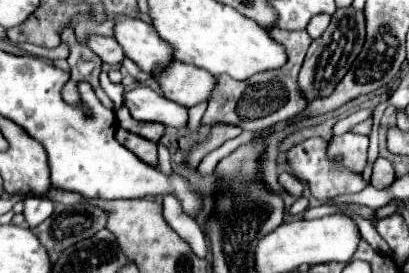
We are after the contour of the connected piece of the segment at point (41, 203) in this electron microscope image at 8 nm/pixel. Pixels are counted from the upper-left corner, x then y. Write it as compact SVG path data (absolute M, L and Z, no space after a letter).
M26 198L24 200L24 220L30 228L36 228L52 214L54 204L48 198Z

